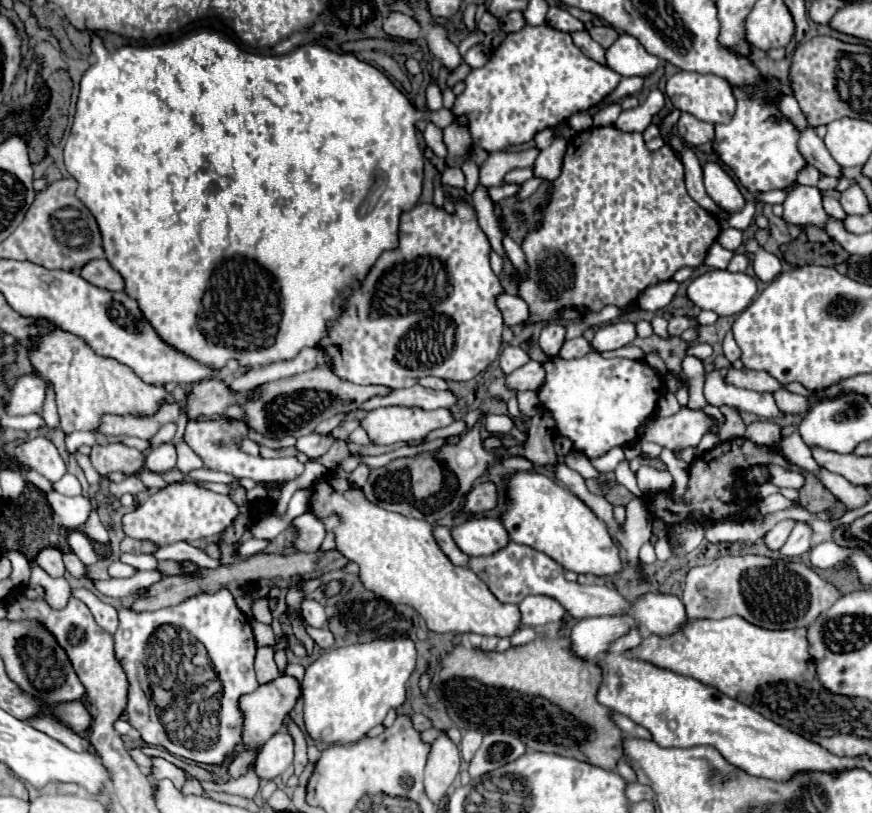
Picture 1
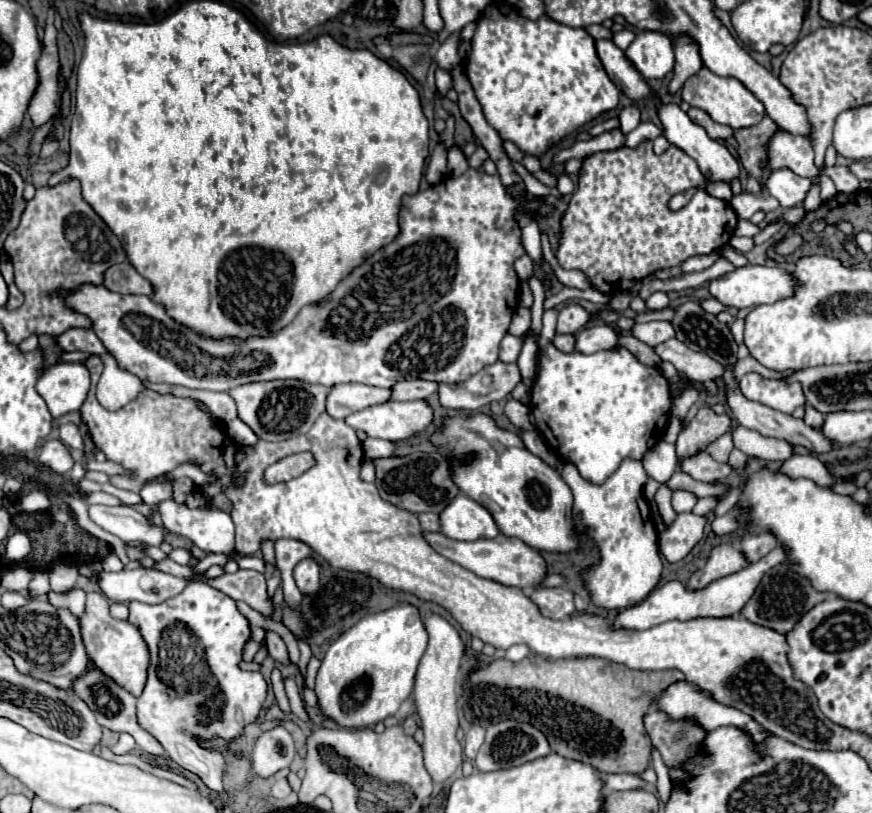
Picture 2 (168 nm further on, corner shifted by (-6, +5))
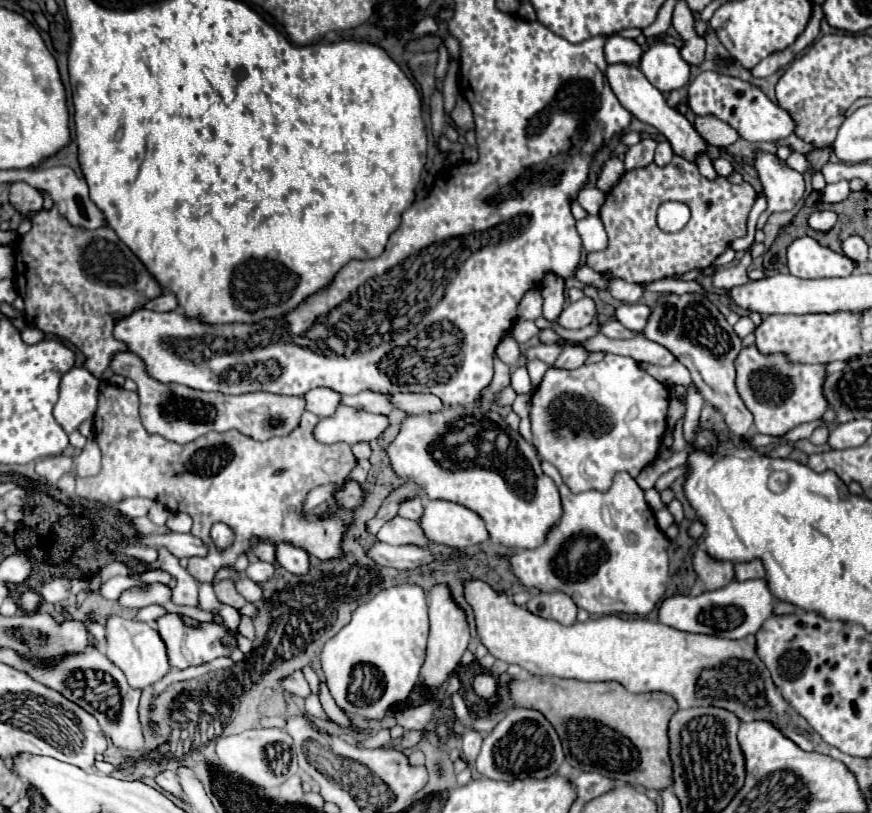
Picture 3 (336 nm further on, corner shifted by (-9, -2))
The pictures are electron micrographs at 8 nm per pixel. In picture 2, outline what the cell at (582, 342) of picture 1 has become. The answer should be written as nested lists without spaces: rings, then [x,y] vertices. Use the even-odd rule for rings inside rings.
[[[556,335],[552,339],[552,345],[564,353],[572,353],[574,351],[574,335]]]

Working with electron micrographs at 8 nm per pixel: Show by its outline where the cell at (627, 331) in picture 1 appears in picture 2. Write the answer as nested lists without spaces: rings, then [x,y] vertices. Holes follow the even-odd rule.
[[[596,323],[596,325],[590,325],[588,331],[580,331],[576,335],[576,345],[574,349],[578,353],[596,353],[596,351],[602,351],[602,349],[614,349],[618,345],[618,335],[616,331],[606,325],[606,323]]]

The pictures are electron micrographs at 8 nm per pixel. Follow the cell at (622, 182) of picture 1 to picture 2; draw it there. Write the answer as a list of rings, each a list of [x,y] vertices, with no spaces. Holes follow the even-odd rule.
[[[644,141],[636,149],[622,147],[610,153],[590,155],[584,159],[580,183],[570,197],[566,215],[562,219],[562,237],[556,253],[560,267],[584,271],[598,291],[610,295],[628,291],[636,281],[642,281],[660,269],[676,267],[694,255],[708,255],[720,249],[730,241],[738,215],[728,201],[716,199],[706,191],[708,183],[710,181],[700,173],[696,161],[686,153],[670,147],[666,153],[656,155],[652,151],[652,141]],[[692,187],[696,187],[696,193],[690,203],[680,213],[672,213],[666,207],[668,199],[674,193]]]

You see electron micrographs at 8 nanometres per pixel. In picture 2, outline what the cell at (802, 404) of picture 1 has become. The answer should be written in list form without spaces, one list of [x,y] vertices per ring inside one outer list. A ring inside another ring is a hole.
[[[806,405],[804,421],[806,421],[806,425],[810,425],[810,427],[814,427],[814,429],[820,429],[820,427],[824,425],[824,415],[822,415],[822,413],[818,413],[814,407]]]

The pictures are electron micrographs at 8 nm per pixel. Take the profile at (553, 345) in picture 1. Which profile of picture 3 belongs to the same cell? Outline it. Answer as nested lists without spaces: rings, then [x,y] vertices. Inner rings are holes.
[[[583,298],[577,302],[571,302],[559,316],[559,324],[567,330],[577,330],[577,328],[585,328],[587,324],[591,324],[597,316],[595,310],[595,302],[591,298]]]

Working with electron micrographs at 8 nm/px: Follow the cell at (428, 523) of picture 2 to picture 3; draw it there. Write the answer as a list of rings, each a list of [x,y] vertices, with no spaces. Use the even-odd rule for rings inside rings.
[[[419,498],[403,502],[403,504],[401,504],[401,510],[399,510],[401,516],[405,516],[405,518],[409,518],[409,520],[415,520],[415,522],[421,520],[421,512],[423,512],[423,504],[421,504]]]

